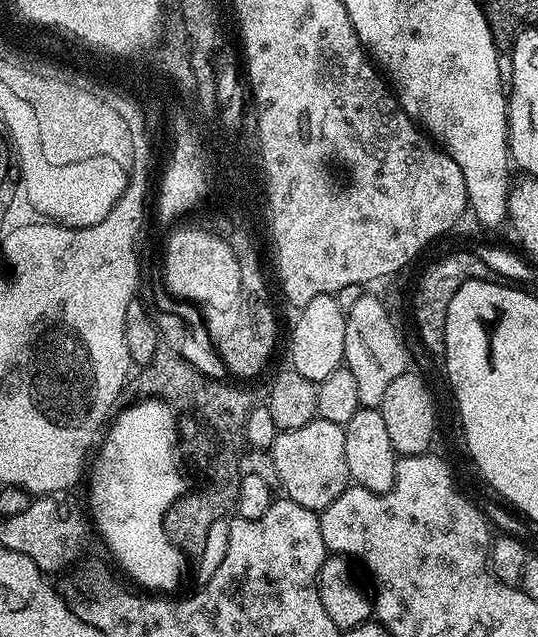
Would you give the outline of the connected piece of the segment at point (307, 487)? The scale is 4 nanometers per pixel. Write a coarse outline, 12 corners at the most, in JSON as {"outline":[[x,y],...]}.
{"outline":[[317,417],[269,454],[282,494],[322,513],[349,486],[345,433]]}

